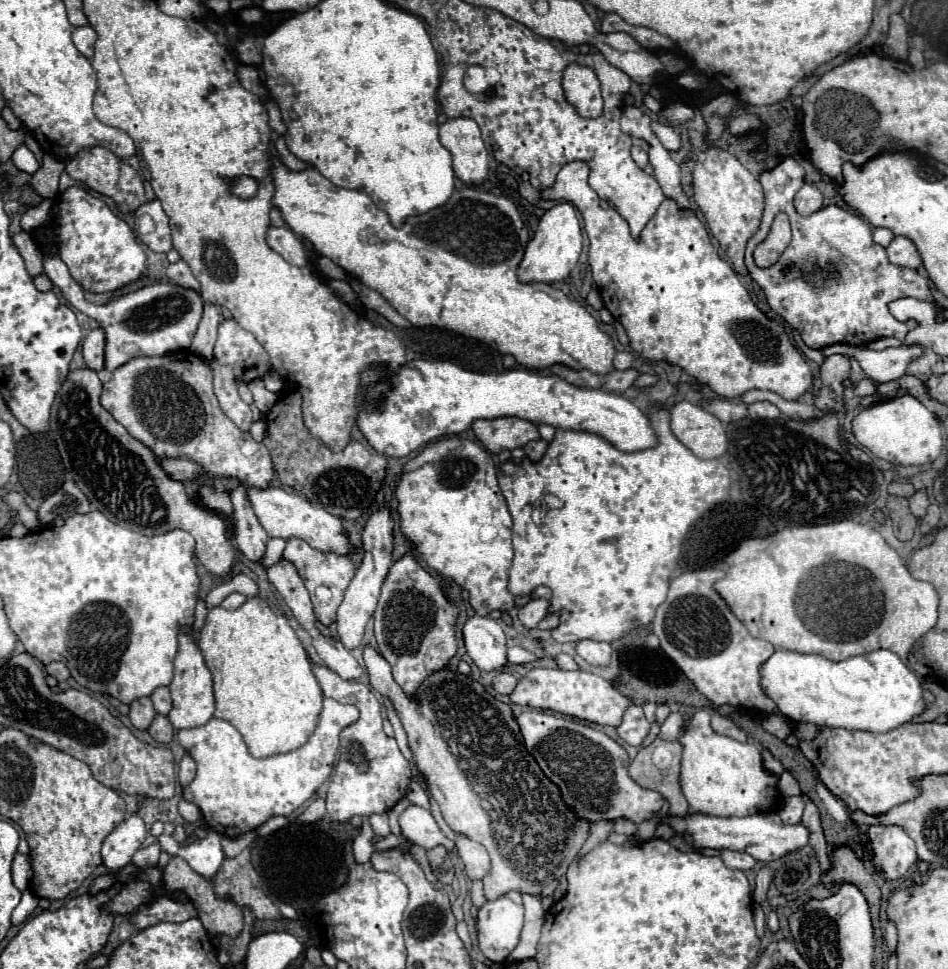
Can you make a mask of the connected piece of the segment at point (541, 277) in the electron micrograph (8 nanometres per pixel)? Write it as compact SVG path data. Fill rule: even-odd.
M568 202L556 204L554 208L546 210L546 214L542 216L534 238L528 242L524 258L518 266L518 280L524 284L532 284L532 282L544 282L544 284L554 284L564 280L572 268L576 266L578 258L582 252L582 234L580 234L580 224L576 218L576 208Z

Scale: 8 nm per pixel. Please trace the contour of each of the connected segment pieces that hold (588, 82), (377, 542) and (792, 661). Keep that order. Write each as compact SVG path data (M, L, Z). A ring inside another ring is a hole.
M568 64L562 76L562 88L568 104L584 118L596 118L602 114L600 80L592 68L580 64Z
M378 508L378 512L374 512L364 530L362 530L362 546L364 546L364 558L360 568L356 570L350 586L346 588L344 600L338 608L338 618L336 618L336 626L338 626L338 634L340 634L340 642L352 650L358 648L362 644L362 636L364 636L364 628L366 622L370 620L370 616L376 610L376 602L380 596L380 588L382 582L388 574L388 568L392 564L392 550L394 550L394 518L390 514L388 508Z
M776 650L760 666L760 686L764 694L772 698L778 710L792 722L812 722L816 726L844 728L844 730L868 730L868 732L888 732L904 722L910 722L926 706L922 698L922 686L918 676L890 650L874 650L864 656L854 656L846 660L828 660L820 654L800 654L788 650Z

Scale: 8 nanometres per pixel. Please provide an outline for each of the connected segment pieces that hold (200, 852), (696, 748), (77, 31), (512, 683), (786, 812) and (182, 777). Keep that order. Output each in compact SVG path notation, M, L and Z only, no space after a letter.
M208 832L204 840L196 840L178 850L178 856L188 862L188 866L204 878L212 878L224 860L224 852L220 846L220 834Z
M698 709L688 728L678 738L684 746L680 784L688 800L690 814L710 816L748 816L760 812L760 802L782 802L778 794L778 776L762 764L760 750L752 742L738 742L728 736L718 736L710 724L711 713Z
M92 26L74 28L72 40L74 40L74 46L78 48L78 52L80 52L82 56L86 56L88 60L94 56L94 42L96 42L96 32L92 30Z
M500 672L494 676L492 680L492 688L498 692L498 694L510 694L514 688L516 688L516 678L510 674L510 672Z
M788 796L778 814L784 820L784 824L800 824L802 812L804 812L802 796Z
M184 756L182 762L180 762L180 768L178 768L178 780L182 784L182 788L186 788L196 776L196 762L190 758L190 756Z

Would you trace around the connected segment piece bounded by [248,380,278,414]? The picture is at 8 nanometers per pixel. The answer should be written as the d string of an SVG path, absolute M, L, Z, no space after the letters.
M252 380L252 382L248 382L248 388L250 388L252 396L254 396L256 408L258 408L262 414L266 414L266 412L274 406L274 402L278 400L278 394L268 392L268 390L264 388L264 382L262 382L262 380Z

